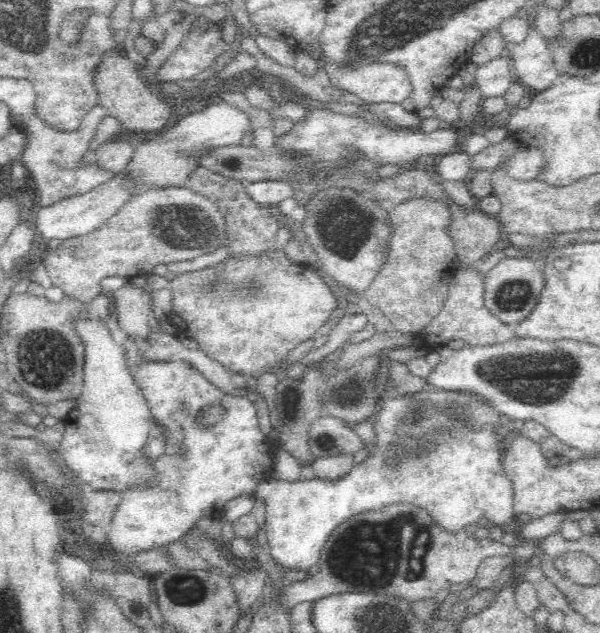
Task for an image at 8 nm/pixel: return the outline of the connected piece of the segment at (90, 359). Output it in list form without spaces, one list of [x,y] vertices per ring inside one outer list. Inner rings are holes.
[[[95,317],[89,323],[77,323],[77,327],[85,335],[85,347],[89,347],[85,351],[85,387],[77,397],[77,407],[63,421],[67,435],[59,453],[91,493],[121,493],[127,485],[149,479],[151,461],[139,459],[139,449],[151,431],[151,409],[129,375],[125,347],[113,341],[109,329]]]

